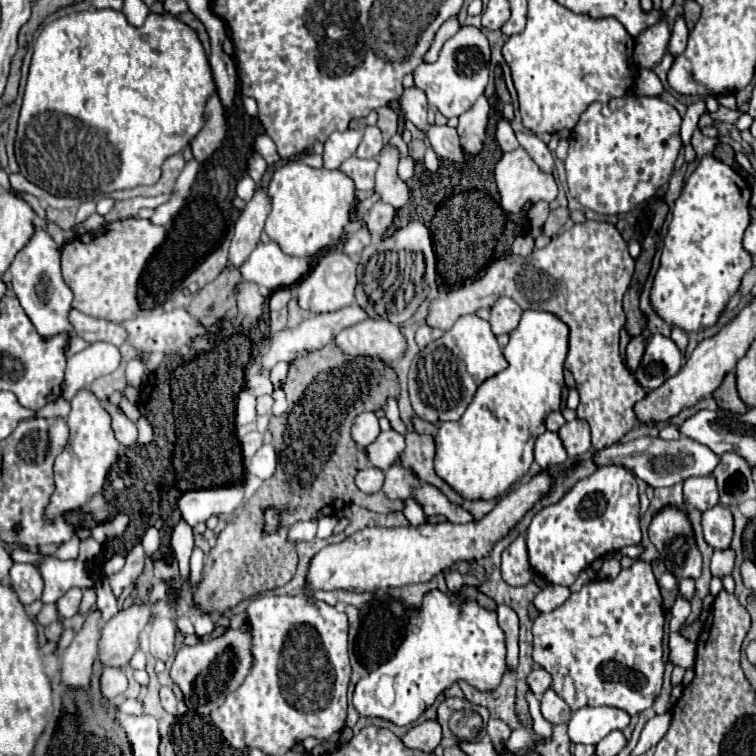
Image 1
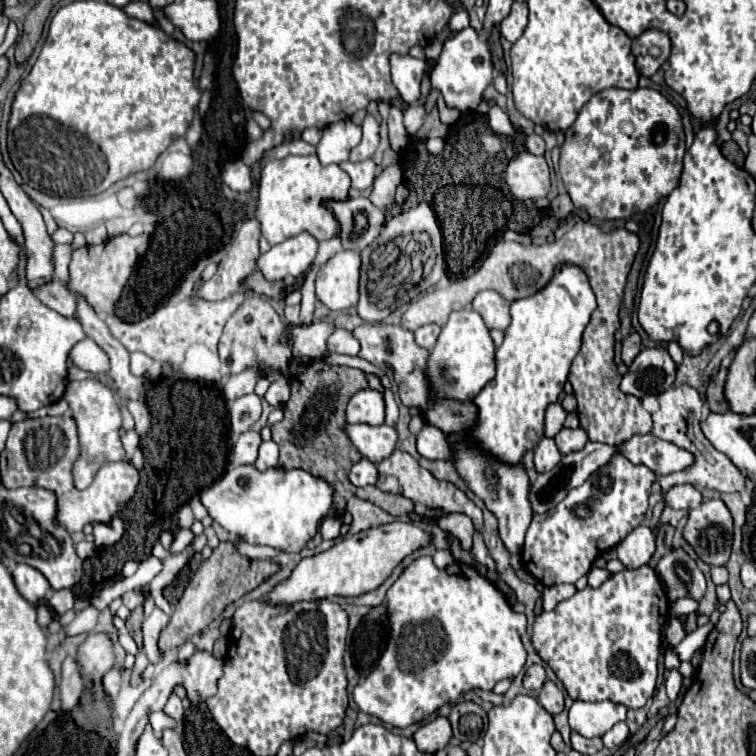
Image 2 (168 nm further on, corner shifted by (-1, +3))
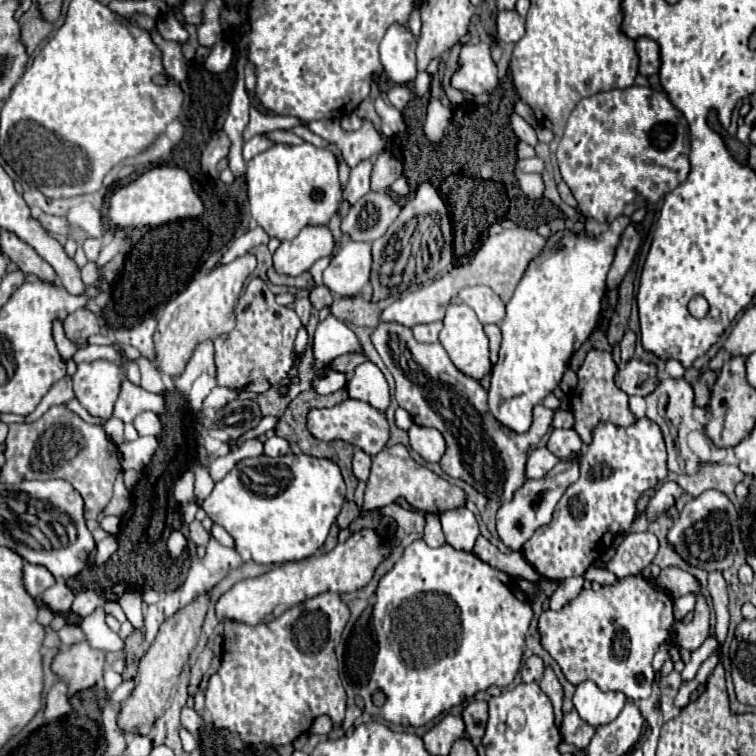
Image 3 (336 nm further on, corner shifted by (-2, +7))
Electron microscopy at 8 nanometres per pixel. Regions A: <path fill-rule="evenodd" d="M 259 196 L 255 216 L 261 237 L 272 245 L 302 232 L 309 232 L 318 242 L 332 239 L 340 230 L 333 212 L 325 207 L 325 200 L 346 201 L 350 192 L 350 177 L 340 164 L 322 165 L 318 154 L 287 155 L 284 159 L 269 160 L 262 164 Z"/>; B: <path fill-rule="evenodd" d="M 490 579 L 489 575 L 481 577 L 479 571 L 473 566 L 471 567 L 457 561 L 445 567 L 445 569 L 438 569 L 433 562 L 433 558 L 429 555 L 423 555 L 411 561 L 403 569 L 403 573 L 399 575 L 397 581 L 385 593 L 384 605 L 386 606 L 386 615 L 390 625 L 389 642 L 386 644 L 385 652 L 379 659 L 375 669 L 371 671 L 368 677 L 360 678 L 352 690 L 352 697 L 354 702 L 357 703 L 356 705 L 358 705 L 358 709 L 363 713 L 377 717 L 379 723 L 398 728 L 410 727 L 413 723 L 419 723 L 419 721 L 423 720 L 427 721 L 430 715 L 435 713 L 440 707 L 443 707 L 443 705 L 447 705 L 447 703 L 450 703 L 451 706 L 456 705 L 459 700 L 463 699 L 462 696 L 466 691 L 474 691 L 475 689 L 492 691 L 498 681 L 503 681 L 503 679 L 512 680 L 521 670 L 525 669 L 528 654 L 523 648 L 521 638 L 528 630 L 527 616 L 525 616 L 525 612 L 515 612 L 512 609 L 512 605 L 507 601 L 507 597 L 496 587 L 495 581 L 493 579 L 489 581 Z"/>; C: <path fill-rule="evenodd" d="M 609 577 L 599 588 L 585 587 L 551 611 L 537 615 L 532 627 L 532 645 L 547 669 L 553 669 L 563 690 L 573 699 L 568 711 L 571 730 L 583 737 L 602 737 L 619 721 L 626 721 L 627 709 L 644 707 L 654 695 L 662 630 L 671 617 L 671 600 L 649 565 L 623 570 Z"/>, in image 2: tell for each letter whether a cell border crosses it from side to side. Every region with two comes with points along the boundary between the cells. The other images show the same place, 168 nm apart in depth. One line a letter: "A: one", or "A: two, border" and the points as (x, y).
A: one
B: one
C: two, border (574, 700), (598, 701), (605, 699), (623, 704), (627, 708)

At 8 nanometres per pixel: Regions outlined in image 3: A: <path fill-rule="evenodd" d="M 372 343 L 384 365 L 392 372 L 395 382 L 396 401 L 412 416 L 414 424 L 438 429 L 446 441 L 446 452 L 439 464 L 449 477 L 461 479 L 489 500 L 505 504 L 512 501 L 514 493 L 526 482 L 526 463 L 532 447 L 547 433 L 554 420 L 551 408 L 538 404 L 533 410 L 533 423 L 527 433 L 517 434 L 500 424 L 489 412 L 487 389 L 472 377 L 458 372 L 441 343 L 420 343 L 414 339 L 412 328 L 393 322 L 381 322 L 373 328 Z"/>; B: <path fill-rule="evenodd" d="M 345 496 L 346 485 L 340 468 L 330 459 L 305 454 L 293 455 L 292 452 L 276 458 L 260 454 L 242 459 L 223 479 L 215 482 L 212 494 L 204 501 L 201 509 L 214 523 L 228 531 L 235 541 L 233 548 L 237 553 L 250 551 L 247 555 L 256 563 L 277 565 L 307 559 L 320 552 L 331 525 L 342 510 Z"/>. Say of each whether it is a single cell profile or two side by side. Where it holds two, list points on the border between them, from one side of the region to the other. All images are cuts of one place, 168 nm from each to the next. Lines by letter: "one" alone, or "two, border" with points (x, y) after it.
A: one
B: one

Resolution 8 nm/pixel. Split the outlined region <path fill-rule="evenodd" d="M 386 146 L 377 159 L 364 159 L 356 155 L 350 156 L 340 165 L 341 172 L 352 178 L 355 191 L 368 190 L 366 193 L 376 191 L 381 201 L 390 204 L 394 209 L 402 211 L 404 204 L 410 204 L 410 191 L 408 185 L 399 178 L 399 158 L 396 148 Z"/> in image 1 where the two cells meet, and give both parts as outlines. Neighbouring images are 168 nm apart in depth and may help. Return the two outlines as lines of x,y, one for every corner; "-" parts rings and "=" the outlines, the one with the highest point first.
386,146
377,156
378,168
375,175
375,191
379,193
381,201
390,204
394,209
402,211
404,204
410,204
410,191
408,185
399,178
399,158
396,148
=
356,155
350,156
340,165
341,172
352,178
355,191
368,190
366,193
375,191
375,175
378,168
377,159
364,159

